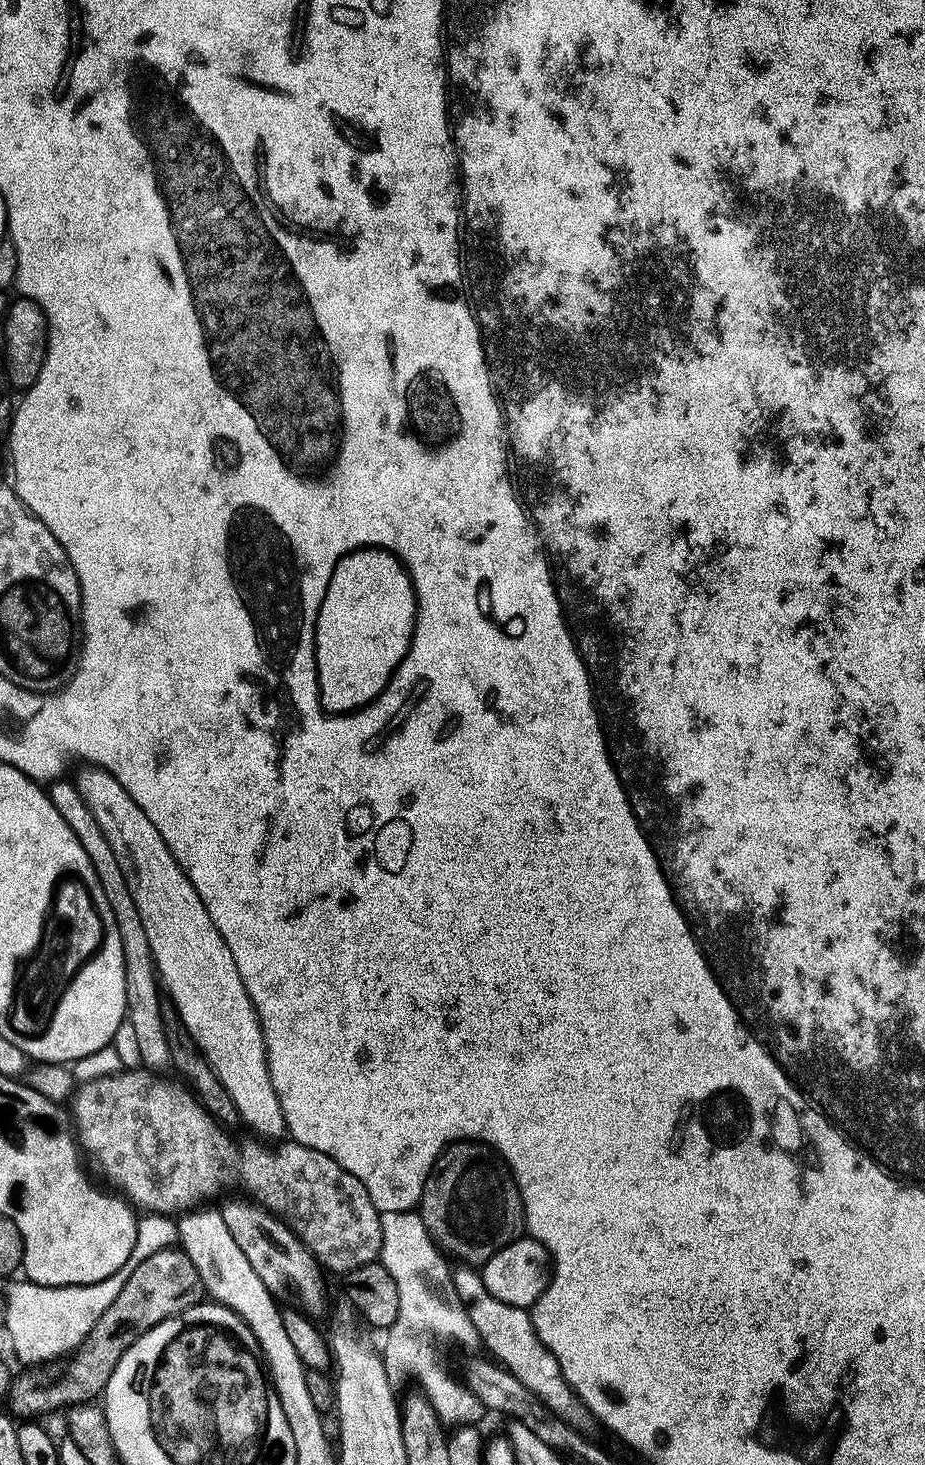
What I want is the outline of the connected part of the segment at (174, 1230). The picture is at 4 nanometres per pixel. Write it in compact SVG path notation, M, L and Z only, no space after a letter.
M148 1214L138 1223L138 1242L134 1246L128 1267L115 1272L110 1278L97 1284L76 1284L72 1288L43 1288L31 1282L10 1285L6 1293L6 1331L12 1339L12 1348L16 1351L17 1358L24 1364L48 1364L51 1360L79 1353L90 1330L98 1326L98 1318L102 1318L102 1314L114 1306L130 1274L138 1270L141 1262L146 1258L154 1258L154 1254L164 1252L167 1248L176 1248L179 1244L180 1226L175 1219L164 1214Z

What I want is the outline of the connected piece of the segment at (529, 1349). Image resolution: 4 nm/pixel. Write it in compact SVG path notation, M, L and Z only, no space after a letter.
M471 1266L457 1267L451 1273L450 1284L452 1288L456 1287L456 1292L460 1295L459 1303L477 1327L480 1344L484 1348L488 1347L497 1356L495 1359L507 1368L514 1378L518 1378L522 1386L529 1388L552 1415L559 1416L577 1430L588 1430L584 1428L594 1424L594 1417L580 1401L576 1391L566 1382L562 1366L558 1366L554 1354L538 1338L533 1313L527 1308L506 1306L506 1302L498 1302L498 1298L494 1298L494 1294L486 1290L483 1275Z

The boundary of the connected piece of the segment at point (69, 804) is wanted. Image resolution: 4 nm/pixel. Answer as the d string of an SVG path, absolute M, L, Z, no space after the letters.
M56 782L51 785L50 795L54 810L62 814L66 826L74 830L74 838L82 842L82 850L86 850L86 858L94 866L94 874L102 882L102 890L106 890L106 899L110 902L110 910L114 910L114 922L118 922L118 934L122 934L122 950L124 951L124 969L126 970L126 1002L128 1003L127 1023L134 1026L138 1033L138 1043L142 1049L142 1065L147 1071L157 1074L167 1073L167 1068L174 1060L174 1048L168 1041L168 1028L164 1025L164 1012L160 1009L162 984L158 979L156 959L152 956L150 942L146 938L146 926L142 926L142 914L138 914L138 906L134 902L134 894L130 894L128 880L124 876L124 867L120 859L110 850L110 842L102 834L98 820L90 814L90 808L76 788L75 783Z

